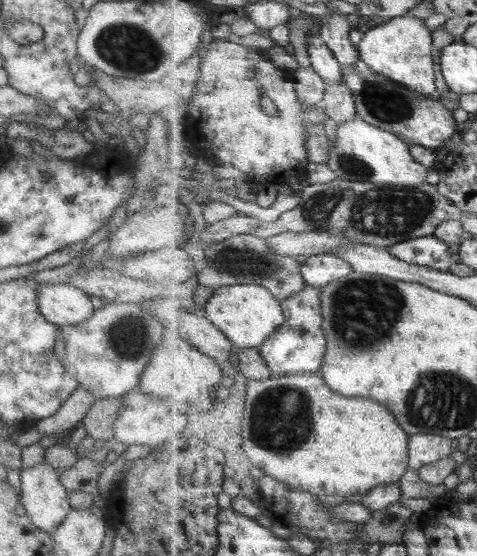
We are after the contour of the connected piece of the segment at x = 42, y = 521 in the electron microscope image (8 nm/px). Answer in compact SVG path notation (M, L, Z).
M44 459L37 466L21 470L21 501L25 507L26 514L35 523L39 530L49 534L60 526L72 510L72 503L69 498L69 491L60 482L59 473L52 465Z

